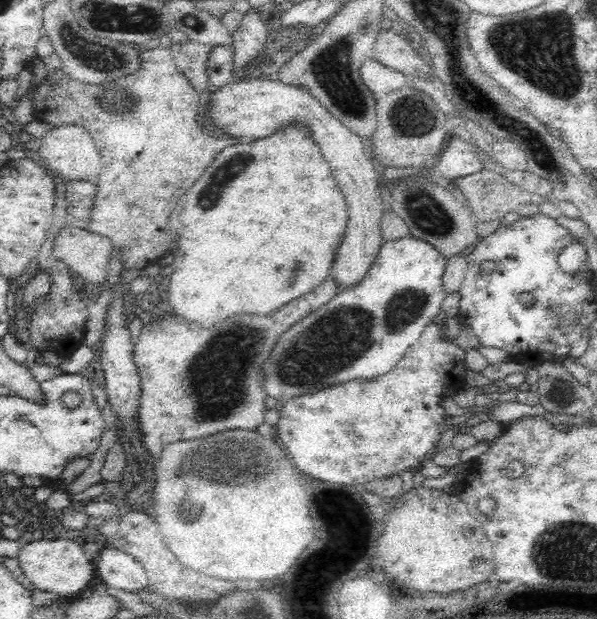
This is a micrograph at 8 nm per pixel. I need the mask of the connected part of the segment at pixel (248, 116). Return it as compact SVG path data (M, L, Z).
M267 77L255 78L254 80L247 79L241 82L231 81L222 88L216 89L212 93L211 108L211 119L218 127L222 127L226 133L241 137L245 141L269 137L273 133L285 129L285 127L291 127L291 125L302 125L304 129L308 129L308 133L318 145L319 151L323 154L327 165L330 167L335 181L345 194L347 212L349 212L347 231L345 231L343 241L338 247L336 259L331 265L330 275L337 280L340 289L359 281L364 276L364 273L367 273L371 262L375 260L377 253L379 253L380 245L384 242L380 232L380 221L385 208L379 198L379 180L376 177L379 170L372 163L365 140L355 135L353 130L347 128L343 122L337 120L327 109L323 108L320 101L315 96L311 96L307 90L299 88L299 86L295 87L295 85L291 87L291 85L277 82L277 80Z

